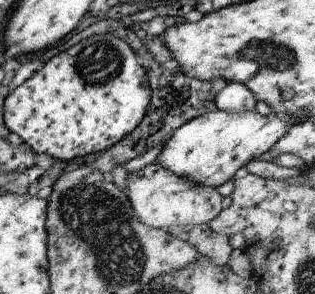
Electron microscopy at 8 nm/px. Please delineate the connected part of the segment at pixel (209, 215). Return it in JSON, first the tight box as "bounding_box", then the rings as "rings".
{"bounding_box":[127,163,221,229],"rings":[[[151,163],[143,167],[137,173],[129,173],[127,177],[127,189],[129,203],[133,205],[133,215],[151,229],[163,229],[179,227],[179,225],[209,225],[215,217],[221,215],[221,193],[213,187],[195,185],[187,179],[179,179],[177,175],[165,171],[165,167]]]}

